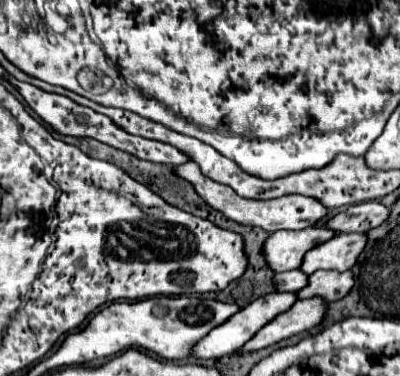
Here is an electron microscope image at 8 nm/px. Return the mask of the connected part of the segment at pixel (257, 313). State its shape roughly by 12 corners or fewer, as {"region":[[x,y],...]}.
{"region":[[265,294],[191,348],[191,358],[233,354],[267,322],[295,304],[295,294]]}

